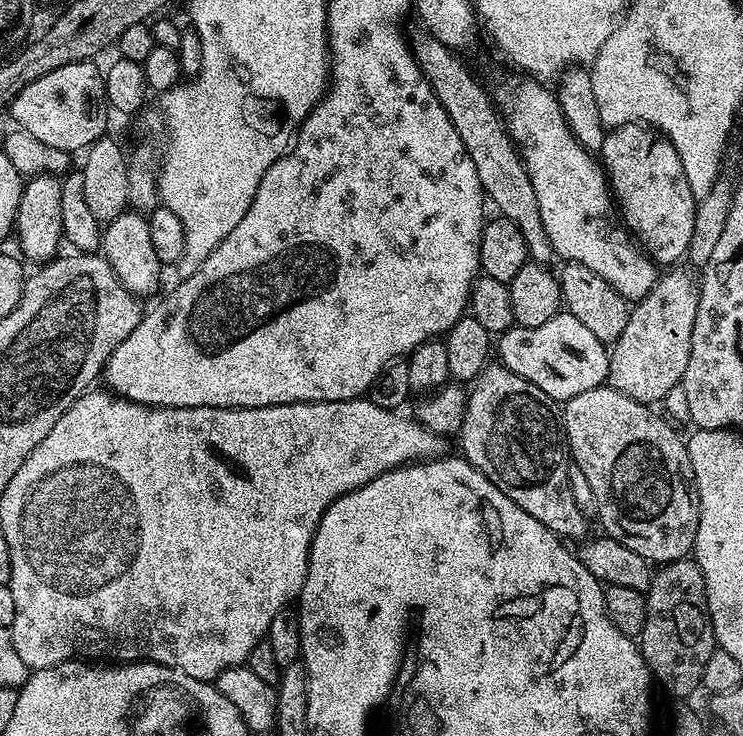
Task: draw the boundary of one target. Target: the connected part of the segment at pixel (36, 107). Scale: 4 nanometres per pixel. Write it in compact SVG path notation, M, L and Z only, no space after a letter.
M75 60L70 66L58 66L58 70L50 70L50 74L42 74L38 82L30 82L26 90L22 90L10 105L10 116L16 119L15 127L22 132L34 134L38 142L46 142L54 150L62 150L69 154L83 153L95 140L105 139L108 128L110 109L106 90L104 89L104 72L95 68L92 60Z

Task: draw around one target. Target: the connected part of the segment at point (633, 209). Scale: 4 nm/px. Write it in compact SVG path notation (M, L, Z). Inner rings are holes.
M623 124L605 135L598 156L624 227L657 265L679 265L676 263L687 257L690 234L694 234L698 201L690 190L690 182L686 182L686 170L682 170L678 150L654 128Z

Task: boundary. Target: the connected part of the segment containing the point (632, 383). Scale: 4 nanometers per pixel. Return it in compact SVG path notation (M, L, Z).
M668 270L641 300L631 305L626 330L611 345L607 383L622 394L649 406L681 387L690 362L694 318L698 314L700 285L688 272Z

